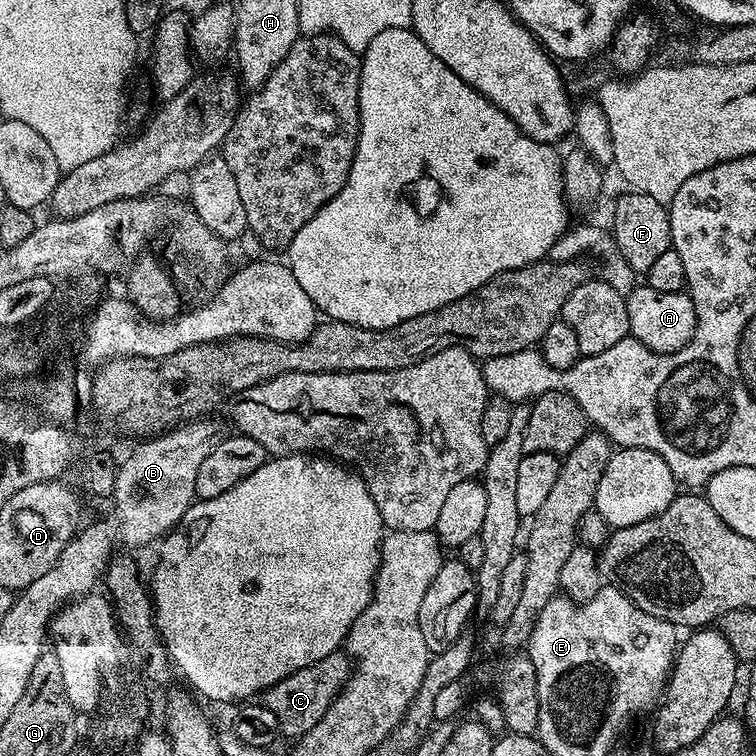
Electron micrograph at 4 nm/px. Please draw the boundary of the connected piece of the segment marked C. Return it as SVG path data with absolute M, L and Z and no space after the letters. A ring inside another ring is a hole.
M337 650L326 654L322 662L314 662L314 666L306 666L266 689L262 693L262 703L278 720L280 736L299 738L314 730L314 726L318 726L328 707L336 701L336 695L344 689L344 683L348 681L349 675L349 657L343 651Z

